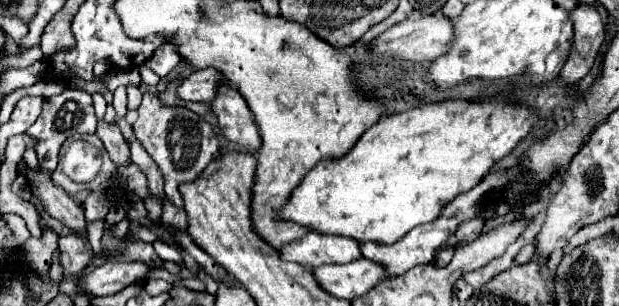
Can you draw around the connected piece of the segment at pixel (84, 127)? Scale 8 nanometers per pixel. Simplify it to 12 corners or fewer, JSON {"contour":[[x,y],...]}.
{"contour":[[67,88],[45,100],[27,130],[45,170],[55,170],[61,144],[95,134],[93,98]]}

